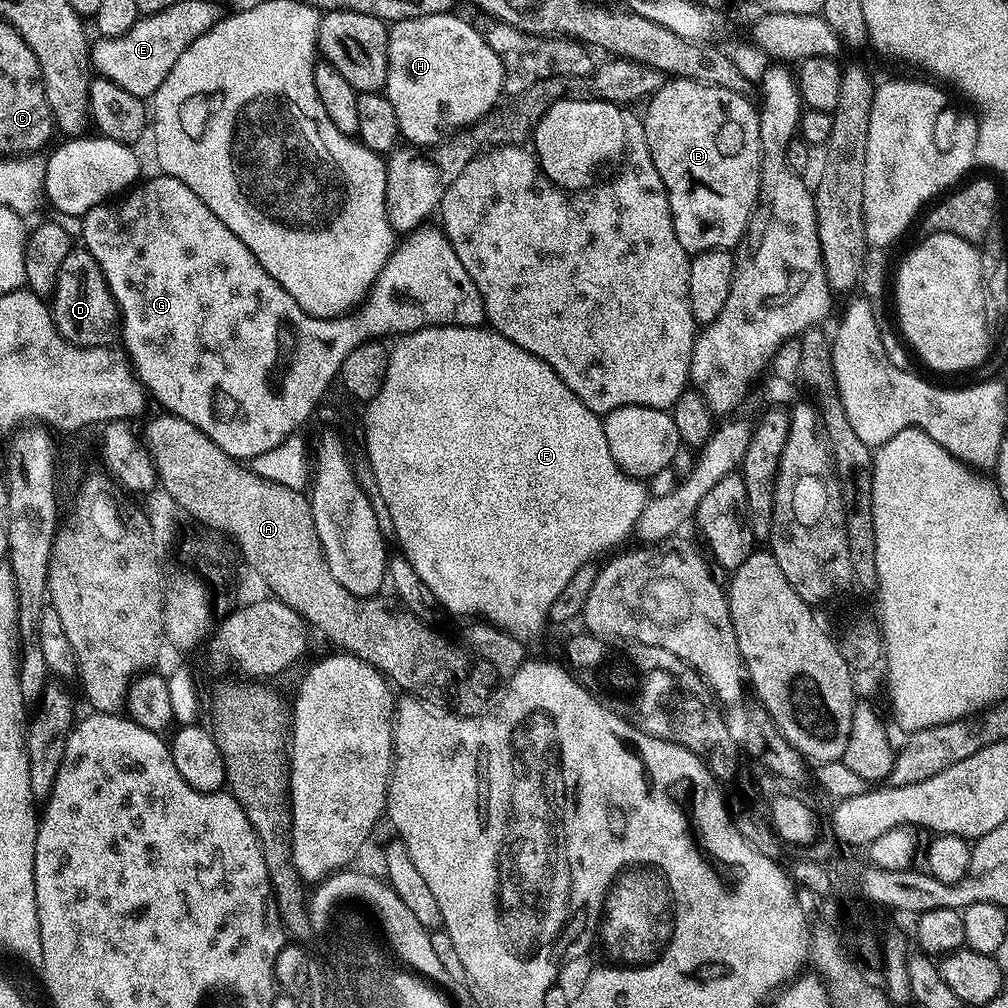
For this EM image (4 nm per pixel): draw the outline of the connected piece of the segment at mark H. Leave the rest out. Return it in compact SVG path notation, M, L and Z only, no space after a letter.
M451 11L410 18L393 23L388 29L388 77L383 91L398 118L400 135L409 145L421 149L444 144L463 129L471 129L493 111L504 92L504 67L484 40L483 31L467 24Z

